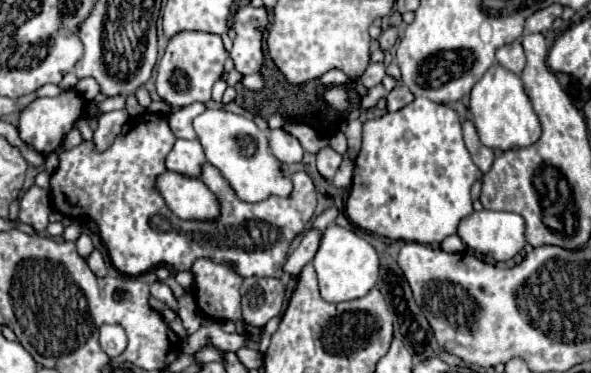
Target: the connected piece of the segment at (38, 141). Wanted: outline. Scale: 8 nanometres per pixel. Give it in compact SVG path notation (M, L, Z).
M68 90L56 98L36 98L20 112L20 122L18 122L20 138L40 154L58 152L62 138L72 130L74 120L80 116L80 110L82 110L82 98L74 90Z

